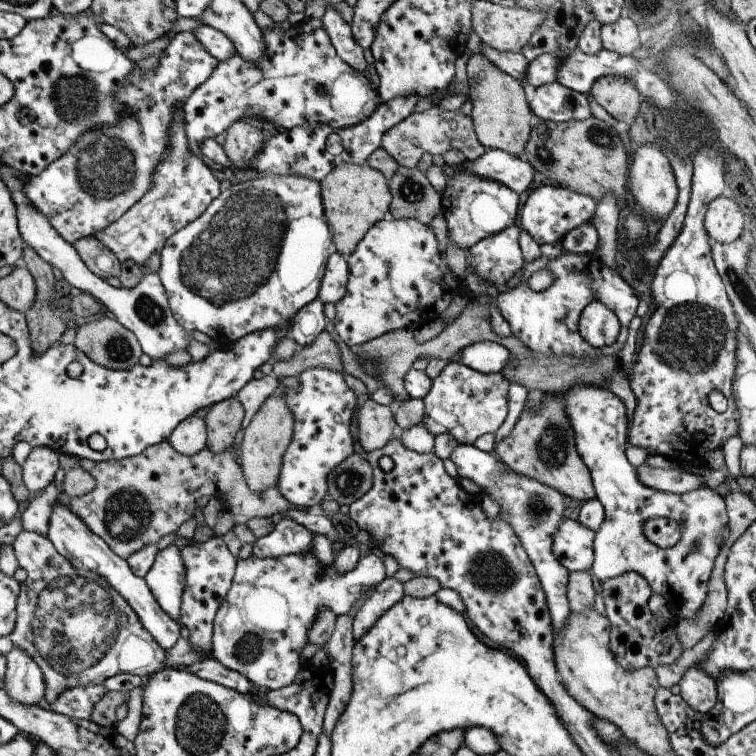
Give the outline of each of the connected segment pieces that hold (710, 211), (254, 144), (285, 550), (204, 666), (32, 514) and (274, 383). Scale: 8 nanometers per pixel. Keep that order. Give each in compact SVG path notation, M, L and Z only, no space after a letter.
M729 193L712 199L705 212L705 229L720 244L734 242L744 230L744 215Z
M240 119L226 129L223 149L234 168L244 169L250 159L262 150L264 143L262 128Z
M283 518L262 538L253 544L253 554L258 558L277 559L292 553L313 551L313 538L309 529L292 519Z
M212 657L198 661L186 669L200 678L216 682L239 693L250 693L250 681L243 674L222 666Z
M51 482L42 491L41 496L36 496L21 516L21 525L24 531L34 531L47 536L50 513L53 504L61 489Z
M272 374L264 375L262 378L252 379L245 384L236 398L244 407L244 418L242 423L244 428L251 422L252 417L258 412L261 404L280 386L278 379Z

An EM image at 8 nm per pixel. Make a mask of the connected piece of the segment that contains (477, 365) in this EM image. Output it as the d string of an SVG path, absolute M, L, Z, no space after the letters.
M482 341L463 348L461 363L481 373L500 373L507 363L510 351L496 341Z

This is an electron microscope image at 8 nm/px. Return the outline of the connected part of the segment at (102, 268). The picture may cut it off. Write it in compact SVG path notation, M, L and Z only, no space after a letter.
M96 236L77 240L74 248L78 251L84 264L103 279L119 276L121 263L109 248L98 242Z

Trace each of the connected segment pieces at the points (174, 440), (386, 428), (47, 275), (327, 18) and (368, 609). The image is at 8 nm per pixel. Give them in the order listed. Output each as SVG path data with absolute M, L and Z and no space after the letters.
M185 418L167 438L167 441L183 455L192 456L207 446L207 426L204 419Z
M368 399L358 410L358 442L365 453L382 448L390 439L396 438L397 422L394 416L394 407L378 404L374 399Z
M25 245L22 257L25 258L26 268L32 273L37 286L33 306L24 312L24 317L26 317L33 354L43 355L56 341L60 342L61 336L68 329L71 320L69 316L54 308L54 300L58 299L55 291L57 280L54 279L51 264L48 264L30 245Z
M331 7L321 19L338 56L358 72L362 73L366 70L367 63L363 48L356 42L351 26Z
M388 576L376 586L372 596L360 606L352 621L352 636L355 641L367 634L378 619L401 600L403 591L403 583Z

